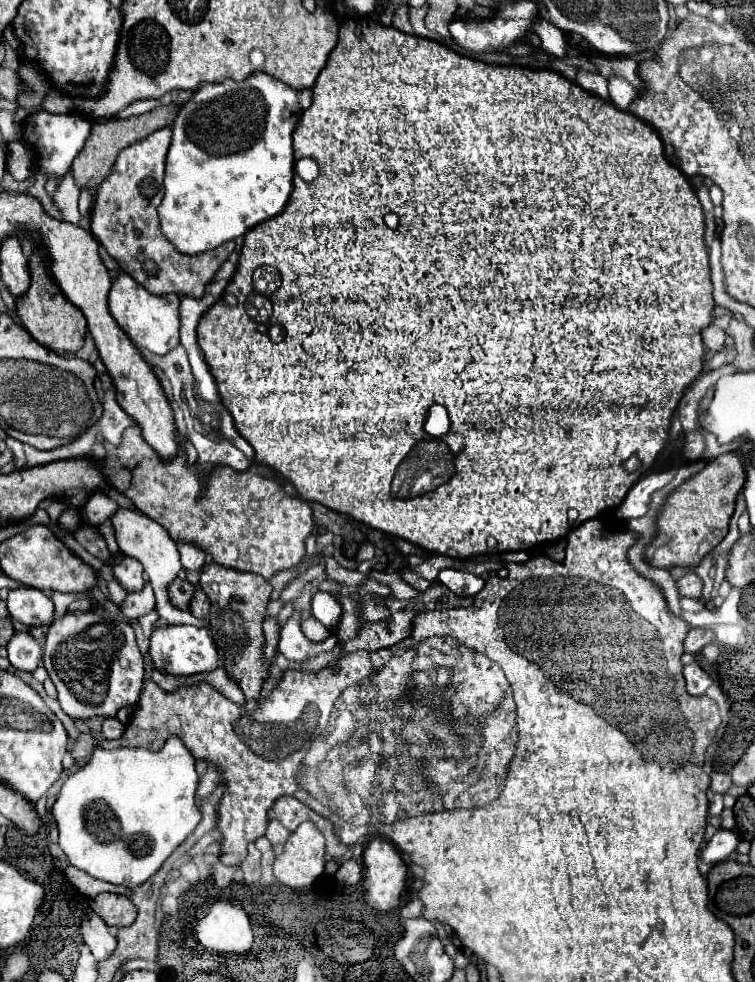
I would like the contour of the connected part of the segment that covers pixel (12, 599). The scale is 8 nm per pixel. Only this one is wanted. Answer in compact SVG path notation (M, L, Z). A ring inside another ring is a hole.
M18 587L8 593L8 611L10 617L34 627L44 625L54 615L52 599L34 587Z

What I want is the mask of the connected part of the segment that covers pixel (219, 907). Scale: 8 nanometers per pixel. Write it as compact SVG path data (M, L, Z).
M216 901L194 931L206 949L220 953L246 953L254 941L248 913L226 901Z

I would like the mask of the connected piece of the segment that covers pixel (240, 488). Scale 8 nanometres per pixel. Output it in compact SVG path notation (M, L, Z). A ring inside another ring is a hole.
M138 425L124 431L118 447L106 443L104 475L116 491L124 493L140 511L158 521L174 541L194 543L212 555L216 563L258 573L264 579L298 565L306 553L306 537L314 529L312 507L276 469L258 463L248 471L218 467L202 483L196 467L186 467L186 453L178 453L178 457L164 463L142 439ZM128 461L136 461L130 477Z

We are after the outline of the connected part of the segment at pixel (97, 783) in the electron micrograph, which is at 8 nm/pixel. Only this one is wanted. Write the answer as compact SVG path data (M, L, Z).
M170 737L158 753L148 749L94 751L92 759L64 781L60 797L52 807L60 829L58 843L70 865L114 885L138 887L148 881L200 823L200 811L194 805L198 785L194 763L192 753L182 747L178 737Z

